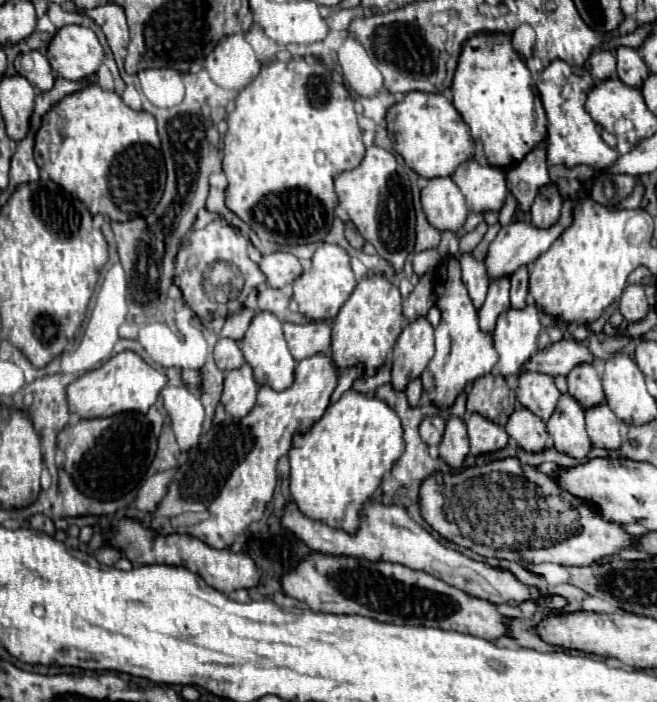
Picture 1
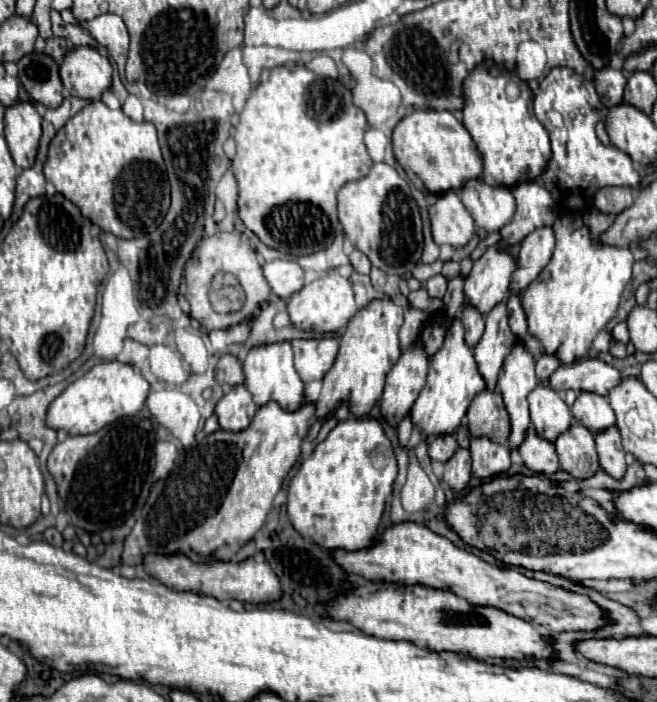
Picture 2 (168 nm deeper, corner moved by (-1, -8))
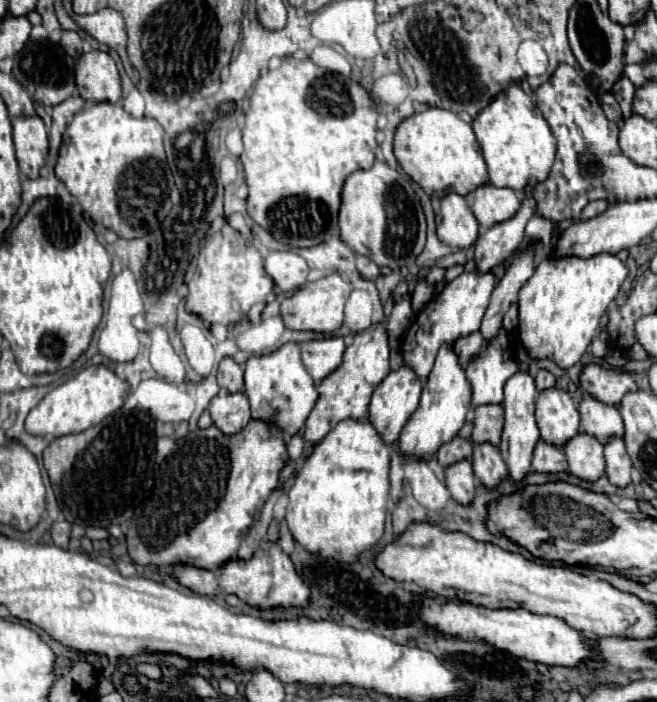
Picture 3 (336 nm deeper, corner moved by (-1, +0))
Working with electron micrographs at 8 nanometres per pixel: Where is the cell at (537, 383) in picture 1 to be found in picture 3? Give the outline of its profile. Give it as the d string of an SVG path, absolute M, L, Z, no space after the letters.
M539 391L535 405L541 439L545 443L565 447L565 443L579 433L579 411L573 397L567 391Z

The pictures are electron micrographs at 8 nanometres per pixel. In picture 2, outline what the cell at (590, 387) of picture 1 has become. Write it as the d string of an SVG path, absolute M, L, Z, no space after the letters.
M587 391L577 393L577 401L573 405L573 415L581 425L585 425L593 433L615 423L615 413L613 413L609 401L603 395L587 393Z

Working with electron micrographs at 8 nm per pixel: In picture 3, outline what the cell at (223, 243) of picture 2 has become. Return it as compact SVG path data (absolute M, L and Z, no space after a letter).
M231 227L221 229L205 241L197 257L197 271L199 275L189 283L187 311L207 323L235 325L247 315L251 305L263 303L273 291L273 279L265 273L257 247Z

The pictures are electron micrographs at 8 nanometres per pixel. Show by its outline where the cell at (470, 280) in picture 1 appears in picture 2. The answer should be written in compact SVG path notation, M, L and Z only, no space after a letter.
M465 303L463 311L461 311L461 321L465 325L465 339L467 339L467 343L471 347L475 347L477 341L481 339L481 335L483 335L483 327L485 327L483 315L477 311L475 305Z

